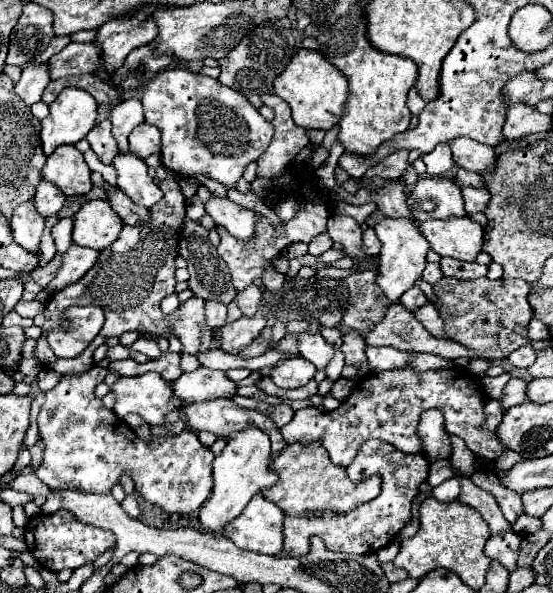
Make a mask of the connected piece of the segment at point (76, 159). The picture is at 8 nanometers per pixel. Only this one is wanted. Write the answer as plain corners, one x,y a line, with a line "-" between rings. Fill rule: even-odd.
72,145
56,147
48,157
42,177
56,183
64,195
86,195
92,189
92,171
88,169
82,153

